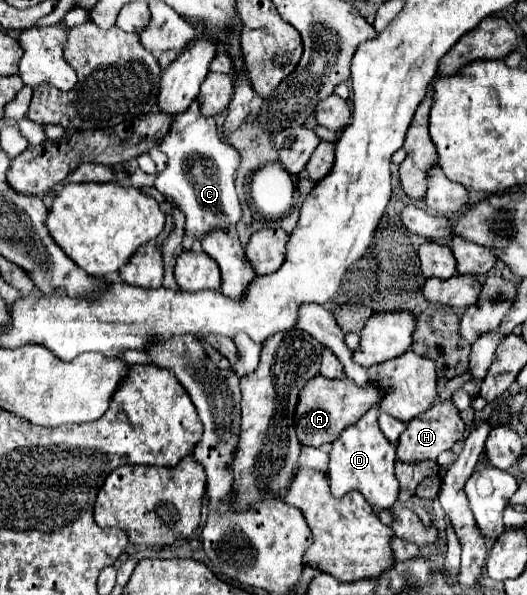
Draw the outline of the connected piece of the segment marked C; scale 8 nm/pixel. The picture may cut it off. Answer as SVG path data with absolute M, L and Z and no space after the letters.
M192 102L174 118L160 150L168 156L168 166L156 176L154 186L170 206L186 216L186 236L200 240L214 230L228 230L240 220L242 210L234 192L234 174L240 166L240 154L218 136L214 118L200 114L198 102Z

